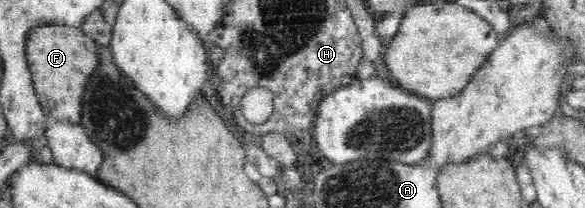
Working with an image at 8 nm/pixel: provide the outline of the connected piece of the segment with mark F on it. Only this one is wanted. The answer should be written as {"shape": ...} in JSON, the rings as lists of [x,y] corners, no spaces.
{"shape":[[[39,25],[27,34],[26,53],[34,91],[48,119],[79,124],[85,83],[99,61],[95,41],[81,27]]]}

